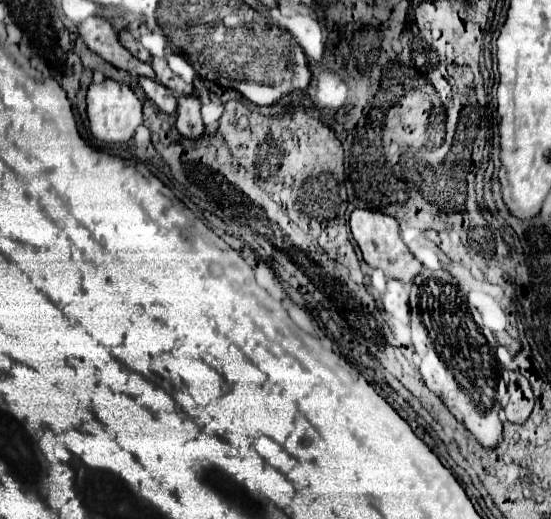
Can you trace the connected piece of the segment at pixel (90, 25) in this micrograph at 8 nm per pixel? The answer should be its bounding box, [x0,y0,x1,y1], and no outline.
[78,17,156,79]

